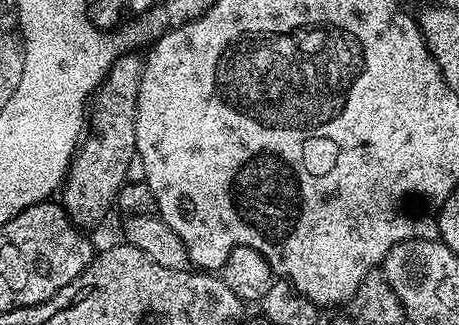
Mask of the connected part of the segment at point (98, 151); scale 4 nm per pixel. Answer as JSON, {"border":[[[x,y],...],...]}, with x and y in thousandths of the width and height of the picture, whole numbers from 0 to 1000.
{"border":[[[303,166],[257,172],[233,234],[218,252],[194,320],[194,394],[207,409],[174,440],[133,569],[133,625],[157,689],[207,689],[233,665],[270,566],[281,511],[298,489],[298,289],[307,277],[314,175]]]}

